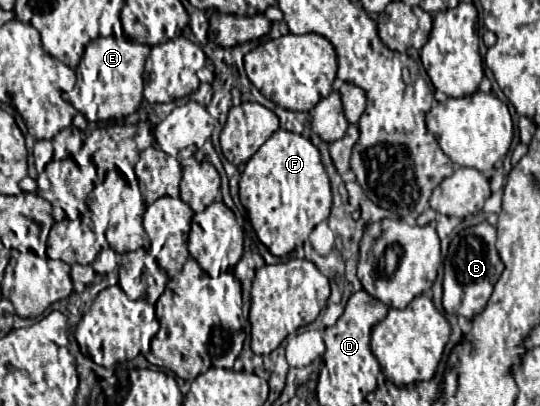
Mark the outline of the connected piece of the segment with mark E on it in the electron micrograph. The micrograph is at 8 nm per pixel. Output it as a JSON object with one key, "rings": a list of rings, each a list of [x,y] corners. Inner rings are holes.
{"rings":[[[108,36],[96,38],[86,46],[86,52],[75,69],[75,87],[63,94],[63,98],[70,102],[74,108],[82,113],[89,122],[122,119],[136,112],[136,108],[142,102],[142,72],[144,62],[150,54],[150,46],[138,44],[127,37]],[[94,86],[102,86],[102,92],[98,94],[98,104],[94,102]]]}

